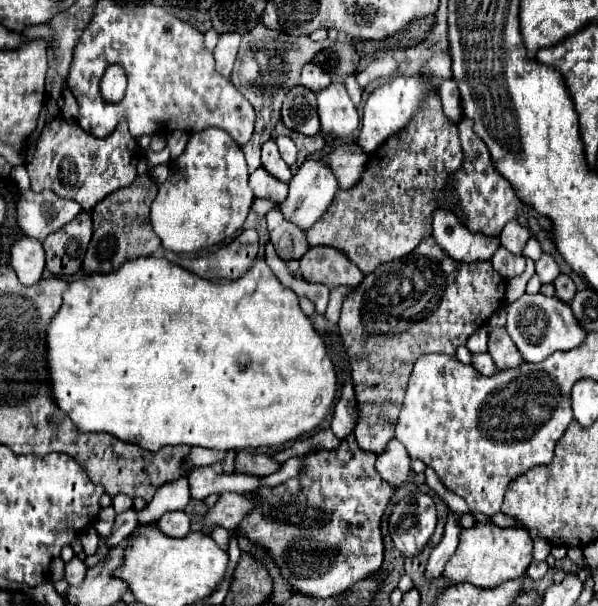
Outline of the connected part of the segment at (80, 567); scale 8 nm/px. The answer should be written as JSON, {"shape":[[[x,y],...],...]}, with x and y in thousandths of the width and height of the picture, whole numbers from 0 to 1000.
{"shape":[[[120,921],[117,927],[110,927],[110,934],[107,934],[107,954],[110,954],[114,964],[130,967],[140,957],[140,950],[144,950],[144,934],[140,934],[137,924]]]}

